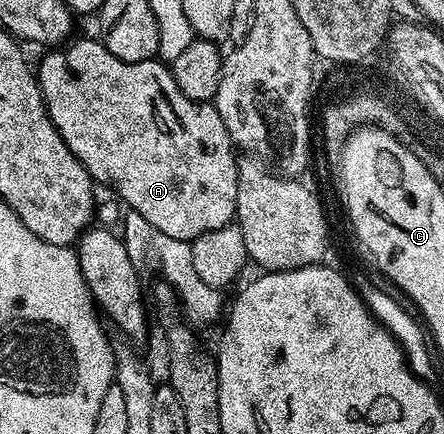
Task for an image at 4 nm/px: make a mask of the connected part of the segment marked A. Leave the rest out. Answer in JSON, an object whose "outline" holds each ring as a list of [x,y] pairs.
{"outline":[[[93,38],[49,49],[40,70],[38,66],[44,107],[54,128],[66,140],[66,148],[74,152],[93,183],[117,190],[128,210],[138,212],[168,238],[191,242],[202,232],[229,225],[236,217],[238,204],[238,154],[215,105],[186,97],[163,61],[147,58],[123,62],[106,49],[103,41]]]}

